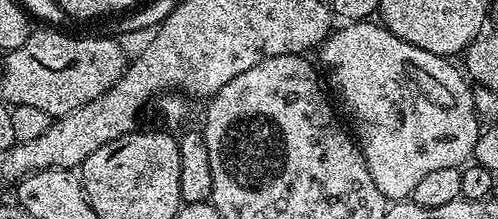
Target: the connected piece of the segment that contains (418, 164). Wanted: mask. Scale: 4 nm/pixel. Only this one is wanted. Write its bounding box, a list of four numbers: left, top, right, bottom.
[319,21,482,200]

